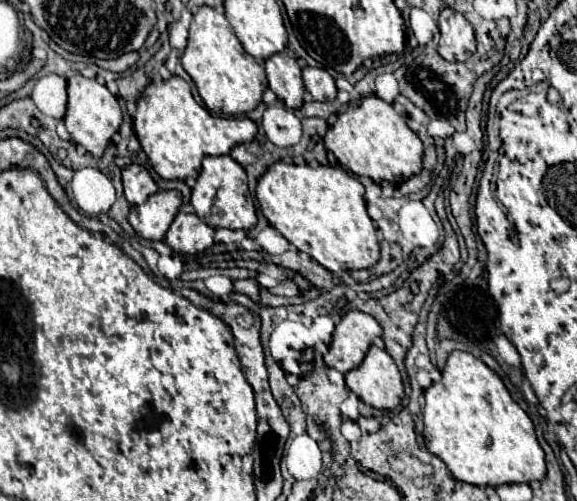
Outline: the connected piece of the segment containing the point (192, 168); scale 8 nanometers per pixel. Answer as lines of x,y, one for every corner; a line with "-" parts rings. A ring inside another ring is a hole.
171,76
169,80
151,82
145,86
137,100
133,128
151,166
161,178
167,180
185,180
187,176
197,178
203,156
229,154
233,146
251,142
257,136
257,126
247,116
211,116
195,102
191,96
191,86
181,76

